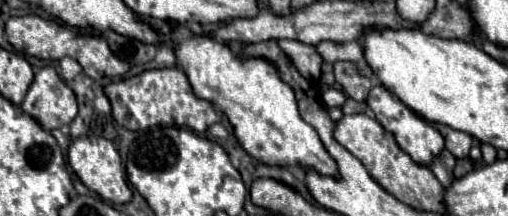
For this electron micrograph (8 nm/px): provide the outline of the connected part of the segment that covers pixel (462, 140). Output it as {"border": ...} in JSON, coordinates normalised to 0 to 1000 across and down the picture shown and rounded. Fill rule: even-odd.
{"border":[[[848,569],[872,634],[876,634],[876,690],[884,690],[896,727],[919,727],[923,718],[923,690],[927,671],[935,662],[935,644],[919,616],[907,616],[907,606],[896,606],[880,579],[868,579],[868,569]]]}

